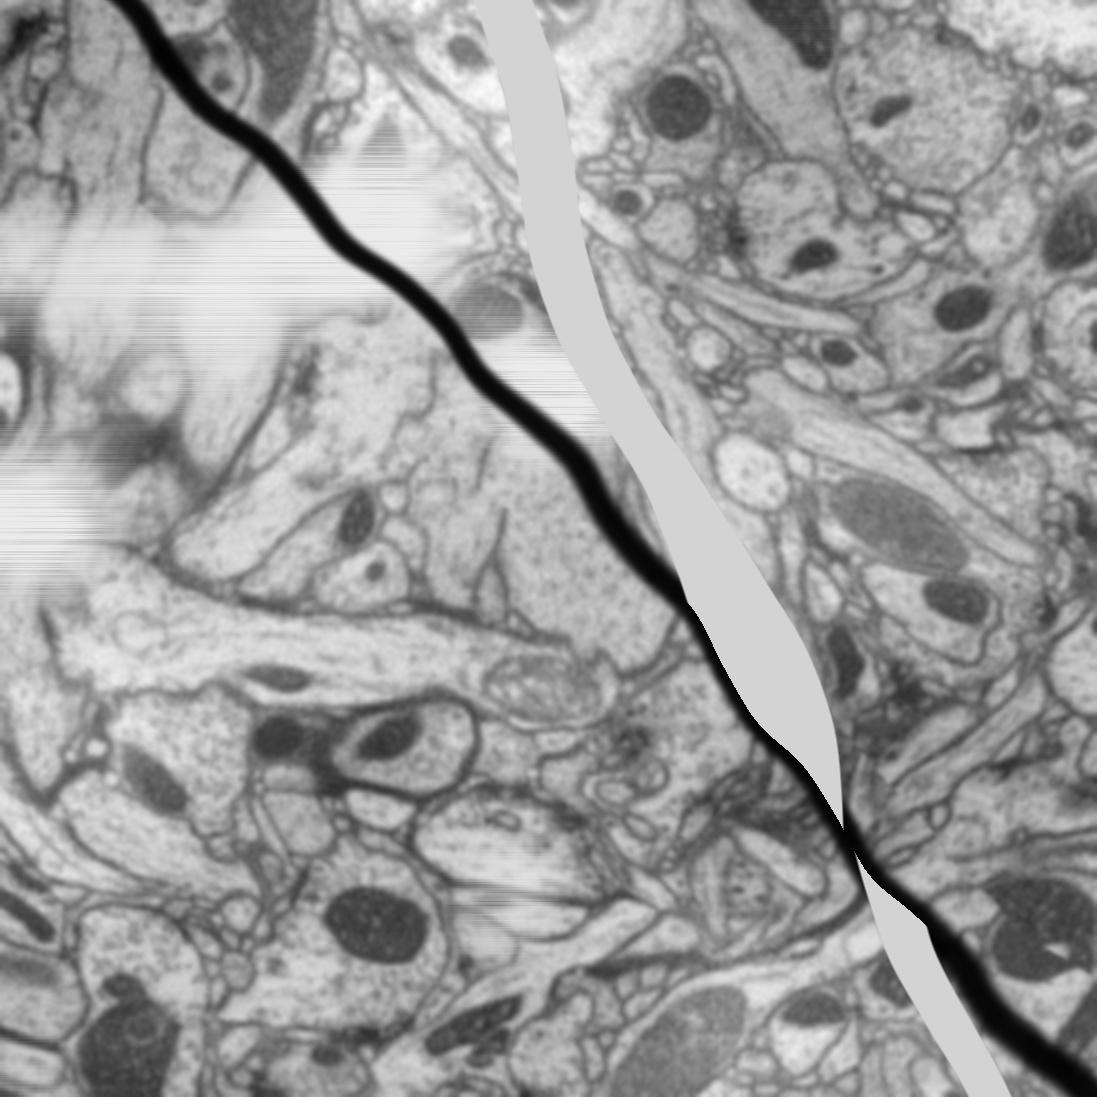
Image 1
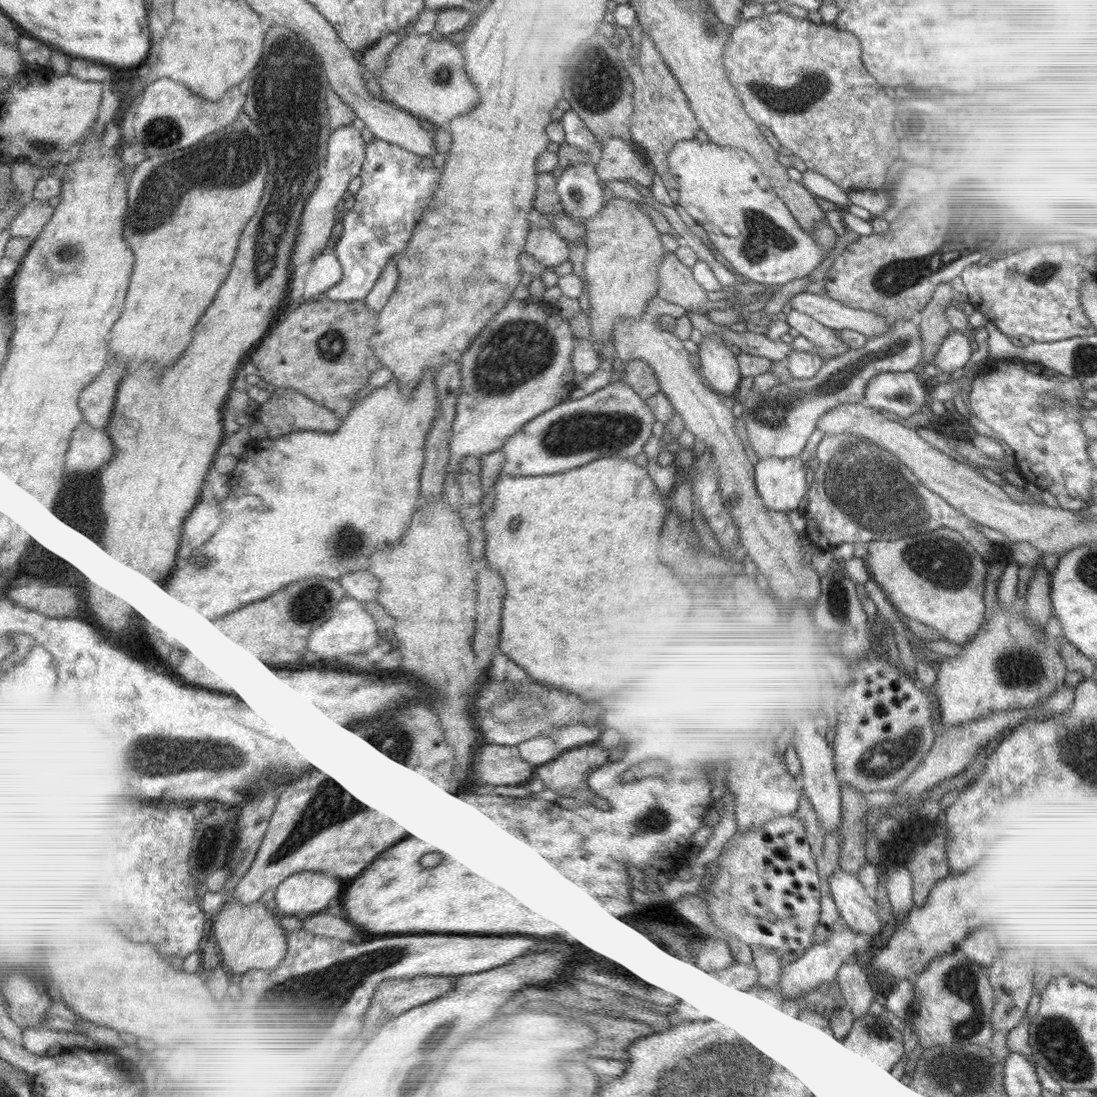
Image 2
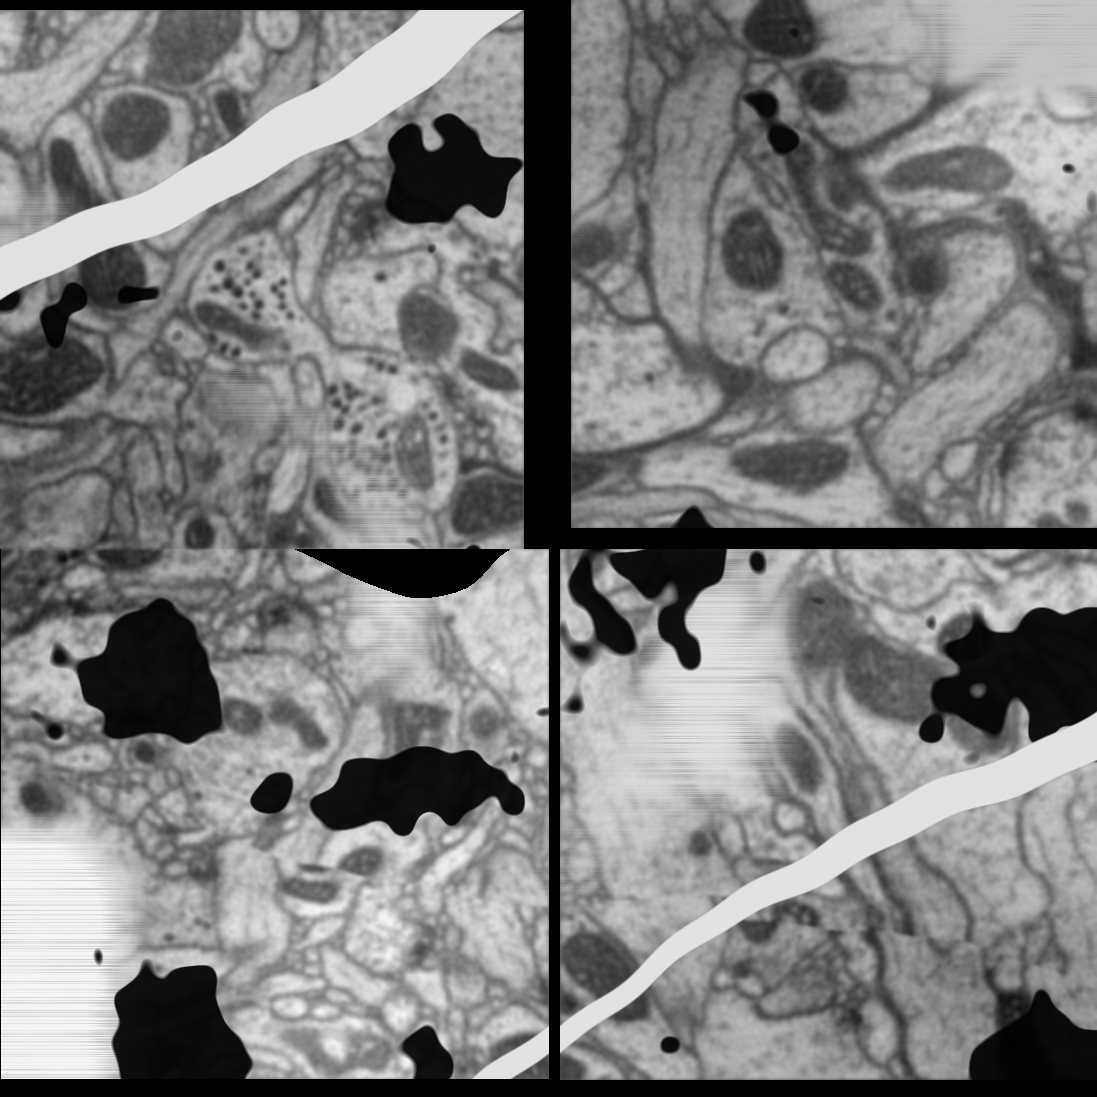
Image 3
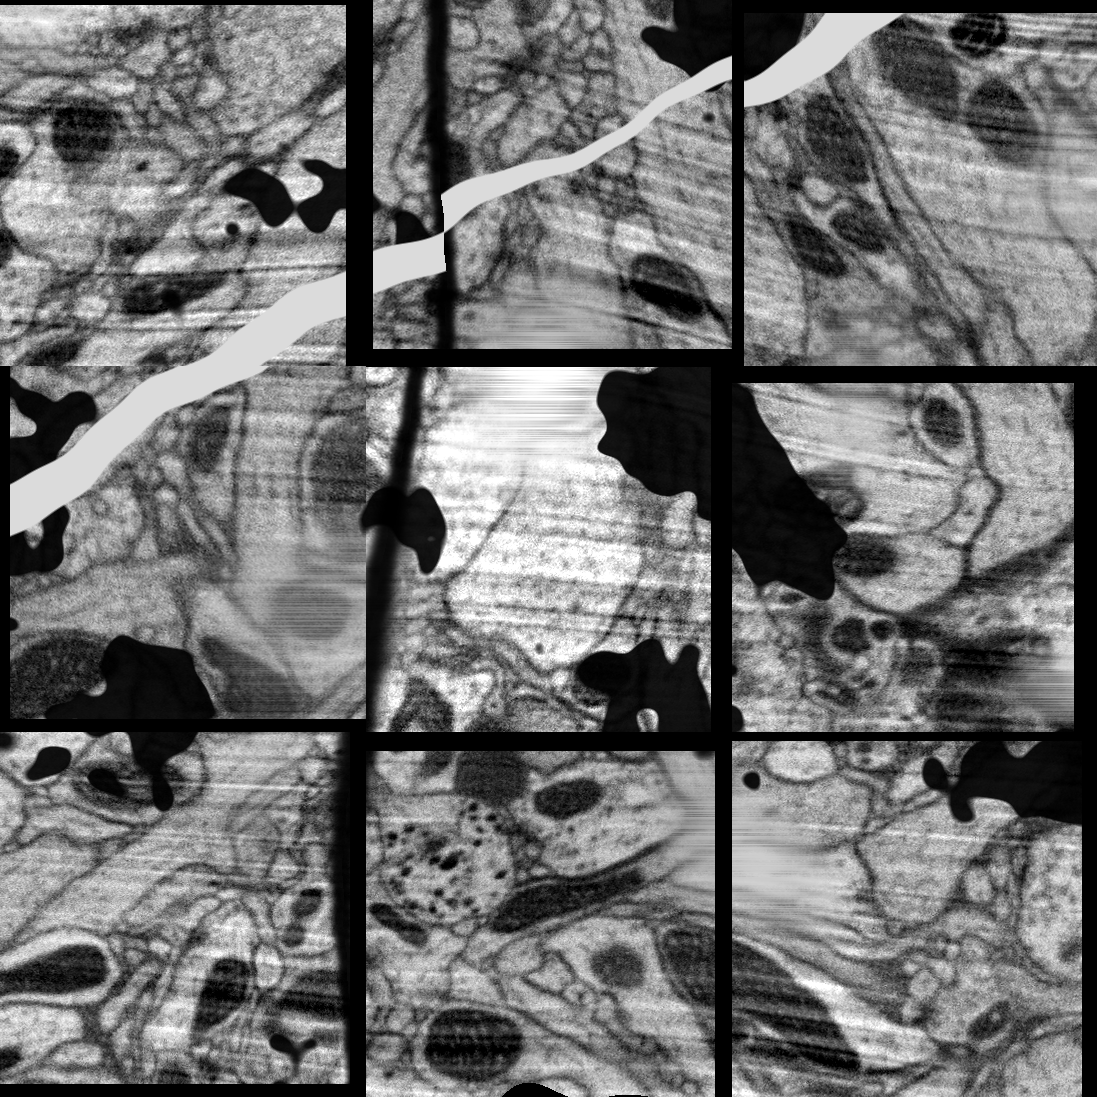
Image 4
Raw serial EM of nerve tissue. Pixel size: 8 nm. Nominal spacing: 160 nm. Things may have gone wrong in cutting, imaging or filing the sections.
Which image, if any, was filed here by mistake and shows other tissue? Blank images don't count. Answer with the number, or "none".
none

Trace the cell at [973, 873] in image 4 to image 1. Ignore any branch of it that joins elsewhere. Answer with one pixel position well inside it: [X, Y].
[240, 910]

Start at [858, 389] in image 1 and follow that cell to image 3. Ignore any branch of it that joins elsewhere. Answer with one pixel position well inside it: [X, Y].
[327, 928]

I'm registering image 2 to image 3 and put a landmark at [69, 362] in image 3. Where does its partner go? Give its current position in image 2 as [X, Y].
[1082, 743]

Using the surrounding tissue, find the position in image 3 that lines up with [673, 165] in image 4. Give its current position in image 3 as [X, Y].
[641, 860]

